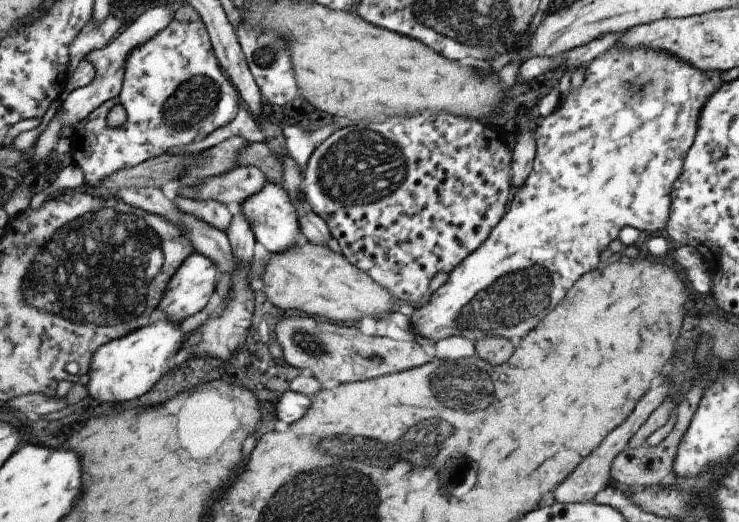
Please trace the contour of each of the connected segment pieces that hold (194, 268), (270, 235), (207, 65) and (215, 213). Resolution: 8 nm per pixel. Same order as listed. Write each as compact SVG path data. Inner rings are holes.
M194 251L182 261L170 282L166 285L164 294L156 308L155 317L178 323L199 313L215 293L215 286L219 276L220 272L216 268L215 262L212 262L212 259L207 256Z
M266 182L264 186L252 196L240 203L241 213L248 221L255 239L261 242L268 252L274 254L296 245L295 236L299 228L299 216L296 207L288 193L279 184Z
M198 18L196 22L186 24L174 19L164 30L152 35L140 48L129 54L121 91L72 127L69 151L72 164L82 169L85 184L90 189L100 188L101 183L117 170L138 166L173 149L182 149L203 141L214 130L232 122L242 105L237 88L231 83L213 52L203 21ZM116 104L126 110L127 119L114 127L108 124L106 116Z
M178 196L173 201L182 212L197 216L221 231L226 232L231 225L233 216L224 203L208 200L193 201Z

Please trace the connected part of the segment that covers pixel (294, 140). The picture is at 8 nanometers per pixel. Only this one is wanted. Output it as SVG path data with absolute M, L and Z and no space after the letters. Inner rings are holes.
M333 124L323 126L315 131L303 131L298 129L297 126L284 128L286 149L288 149L296 164L304 168L303 172L316 146L326 140L333 133L333 130Z

